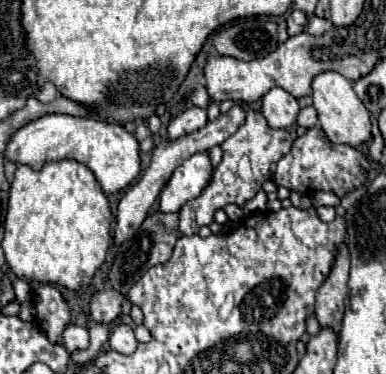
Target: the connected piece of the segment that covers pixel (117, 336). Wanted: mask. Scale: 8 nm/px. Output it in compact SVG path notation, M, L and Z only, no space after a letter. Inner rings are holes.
M116 325L116 329L110 333L110 339L108 339L108 347L112 351L118 351L118 353L124 353L124 355L130 355L134 353L138 341L134 337L134 331L132 327L128 325Z

